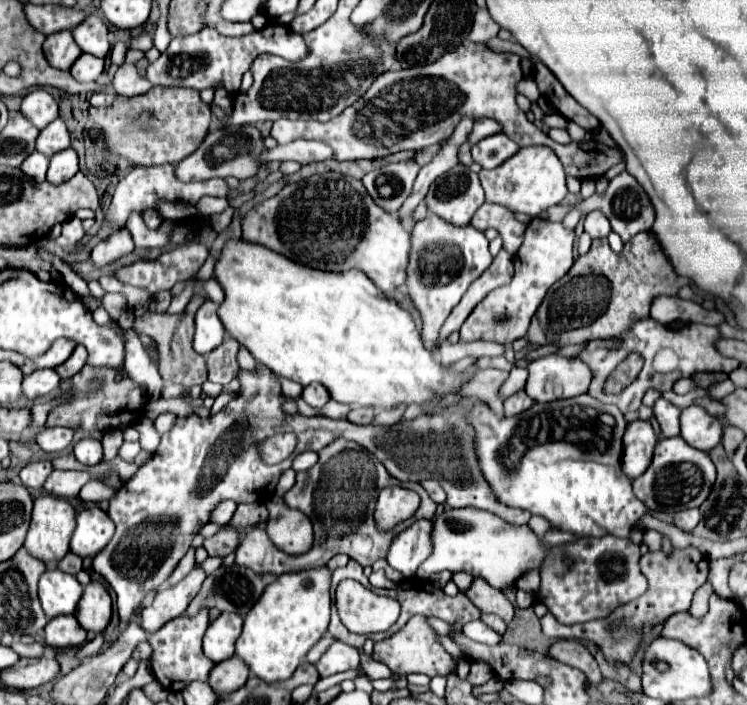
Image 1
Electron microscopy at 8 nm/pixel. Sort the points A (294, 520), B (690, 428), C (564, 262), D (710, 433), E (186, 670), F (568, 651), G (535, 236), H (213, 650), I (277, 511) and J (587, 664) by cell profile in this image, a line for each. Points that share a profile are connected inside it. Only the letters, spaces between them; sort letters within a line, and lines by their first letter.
A I
B D
C G
E
F J
H

